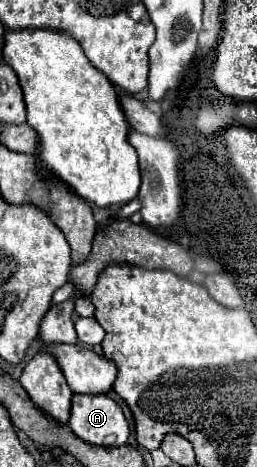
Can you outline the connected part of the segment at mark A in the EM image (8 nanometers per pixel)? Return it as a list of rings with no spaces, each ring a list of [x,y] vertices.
[[[73,394],[69,426],[83,442],[93,446],[123,446],[129,438],[129,422],[107,394]]]

